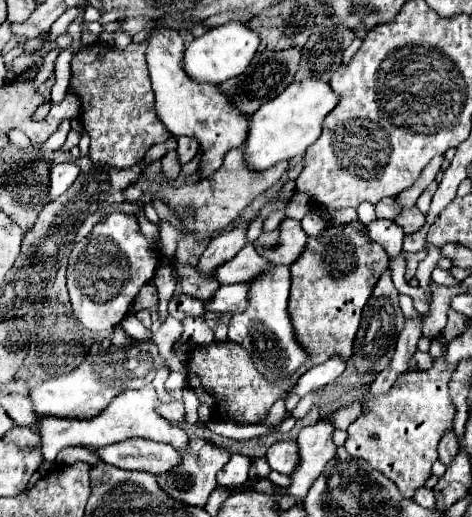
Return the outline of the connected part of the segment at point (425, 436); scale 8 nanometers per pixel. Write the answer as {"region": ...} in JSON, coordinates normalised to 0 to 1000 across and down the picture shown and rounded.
{"region":[[[932,654],[936,689],[903,720],[869,720],[835,739],[826,758],[775,770],[763,809],[737,828],[733,870],[750,886],[775,890],[792,909],[839,936],[856,963],[877,963],[877,952],[903,936],[915,917],[915,897],[928,890],[932,847],[962,828],[966,785],[949,762],[949,739],[966,704],[945,696],[949,662]]]}

